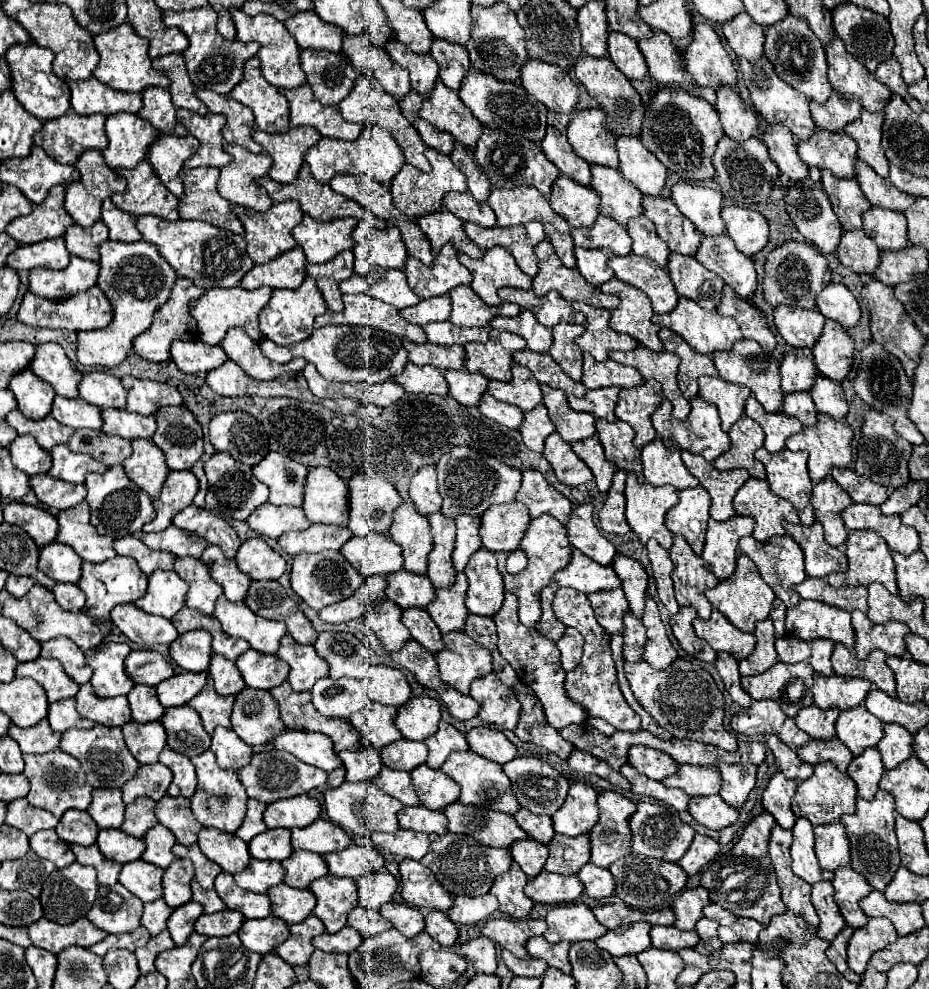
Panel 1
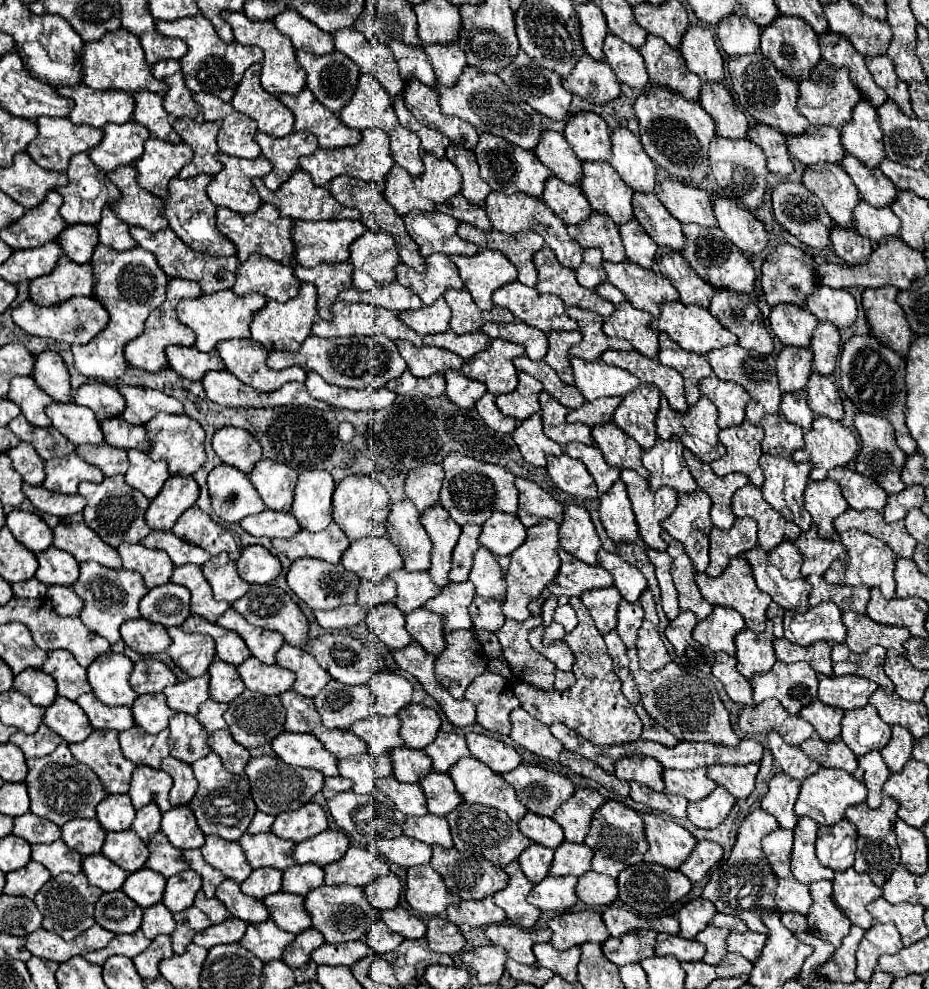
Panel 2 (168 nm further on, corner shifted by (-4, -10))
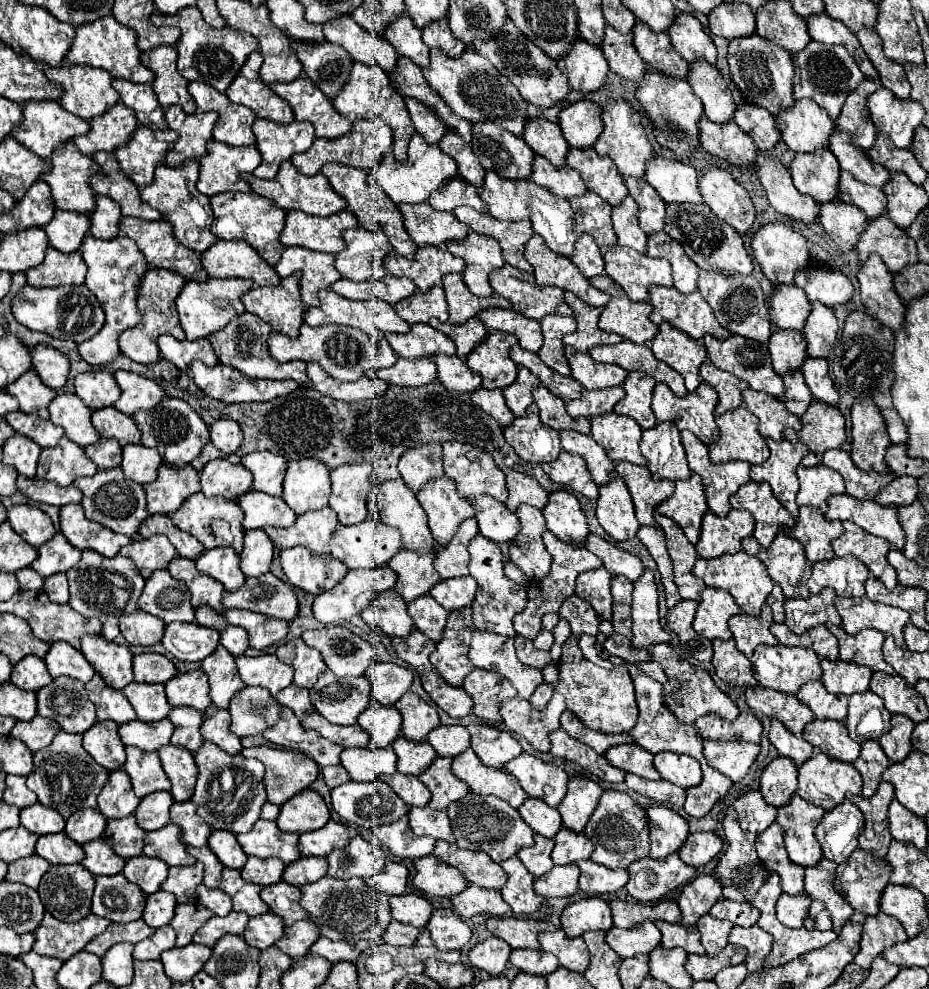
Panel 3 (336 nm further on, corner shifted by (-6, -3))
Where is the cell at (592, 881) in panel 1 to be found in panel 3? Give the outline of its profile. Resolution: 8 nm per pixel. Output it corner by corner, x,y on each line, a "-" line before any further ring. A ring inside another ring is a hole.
593,860
577,862
581,868
579,888
589,896
601,896
607,892
617,892
627,884
627,870
609,870

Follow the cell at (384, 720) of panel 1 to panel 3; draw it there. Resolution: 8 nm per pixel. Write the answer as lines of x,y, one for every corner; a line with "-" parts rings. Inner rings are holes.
371,702
357,718
357,724
371,736
375,748
387,748
401,732
401,714
393,706

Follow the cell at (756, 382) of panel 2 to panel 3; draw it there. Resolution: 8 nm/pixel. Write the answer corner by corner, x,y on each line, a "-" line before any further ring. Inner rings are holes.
731,334
729,338
725,340
717,340
713,336
703,336
705,340
705,348
707,348
707,354
711,358
711,362
725,370
725,372
731,372
735,374
737,378
745,380
753,390
761,390
761,392
767,392
771,396
777,396
781,398
781,392
785,390
783,388
783,378
777,376
773,372
773,366
771,366
771,356
769,356
769,350
767,350
767,342
755,342
755,340
749,340
749,338
743,338
739,334

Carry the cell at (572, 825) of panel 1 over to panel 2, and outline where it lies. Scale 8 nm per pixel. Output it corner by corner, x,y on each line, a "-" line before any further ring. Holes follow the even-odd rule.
577,789
573,797
555,811
553,819
563,827
569,843
583,843
591,827
591,817
603,801
595,789

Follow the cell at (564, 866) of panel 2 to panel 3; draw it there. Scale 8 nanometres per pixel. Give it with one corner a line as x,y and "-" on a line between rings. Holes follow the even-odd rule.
561,828
555,834
555,848
551,858
555,864
573,864
579,860
587,860
593,852
593,842
583,832
573,832
569,828

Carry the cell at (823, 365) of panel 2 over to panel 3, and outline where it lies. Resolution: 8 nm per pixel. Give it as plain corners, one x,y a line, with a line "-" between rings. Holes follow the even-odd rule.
811,304
811,314
805,322
803,338
807,342
807,354
813,358
827,358
833,342
837,340
837,318
831,308
823,304

